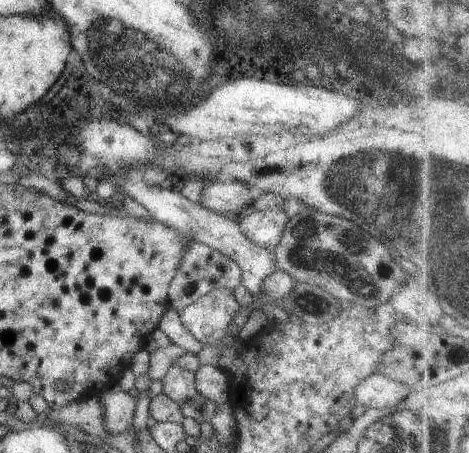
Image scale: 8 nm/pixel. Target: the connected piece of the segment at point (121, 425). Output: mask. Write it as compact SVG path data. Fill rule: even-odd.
M114 389L103 401L107 435L118 435L128 430L132 425L136 399L122 390Z

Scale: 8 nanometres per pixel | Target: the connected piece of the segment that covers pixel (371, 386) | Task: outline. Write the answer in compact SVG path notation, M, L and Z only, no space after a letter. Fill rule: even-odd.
M370 374L354 388L358 405L374 409L398 409L400 402L412 394L413 389L396 382L384 374Z

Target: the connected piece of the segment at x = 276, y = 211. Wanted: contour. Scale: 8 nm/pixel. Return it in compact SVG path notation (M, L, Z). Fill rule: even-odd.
M270 208L264 211L249 213L242 218L239 223L242 234L257 246L274 250L284 234L284 228L289 222L289 218L280 208Z

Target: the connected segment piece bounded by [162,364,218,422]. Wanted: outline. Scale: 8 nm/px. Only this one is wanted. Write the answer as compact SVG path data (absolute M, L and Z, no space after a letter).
M174 364L164 376L162 384L164 384L163 392L168 398L177 400L180 403L189 400L192 402L192 408L208 410L208 422L210 422L210 418L216 416L218 404L208 398L204 398L198 392L194 372L188 372L188 370L180 368L178 364Z

